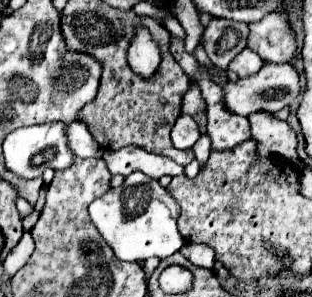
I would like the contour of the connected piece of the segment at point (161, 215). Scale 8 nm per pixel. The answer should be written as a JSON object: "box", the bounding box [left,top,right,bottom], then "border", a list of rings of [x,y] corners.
{"box":[90,172,184,262],"border":[[[132,172],[124,178],[122,186],[110,188],[102,198],[90,204],[90,218],[94,226],[122,262],[144,262],[152,256],[168,258],[178,252],[184,244],[184,238],[176,228],[178,214],[180,206],[166,188],[142,172]]]}

